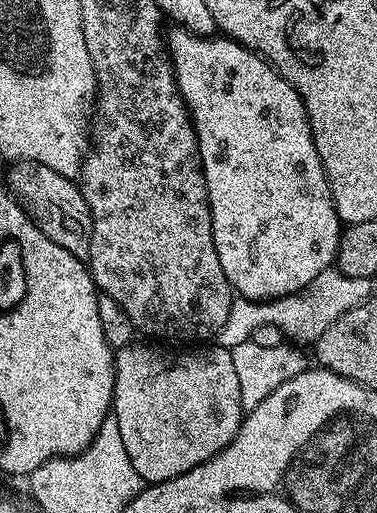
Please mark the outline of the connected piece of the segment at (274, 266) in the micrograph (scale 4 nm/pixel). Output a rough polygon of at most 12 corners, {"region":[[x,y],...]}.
{"region":[[166,35],[240,298],[344,227],[305,104],[226,36]]}

